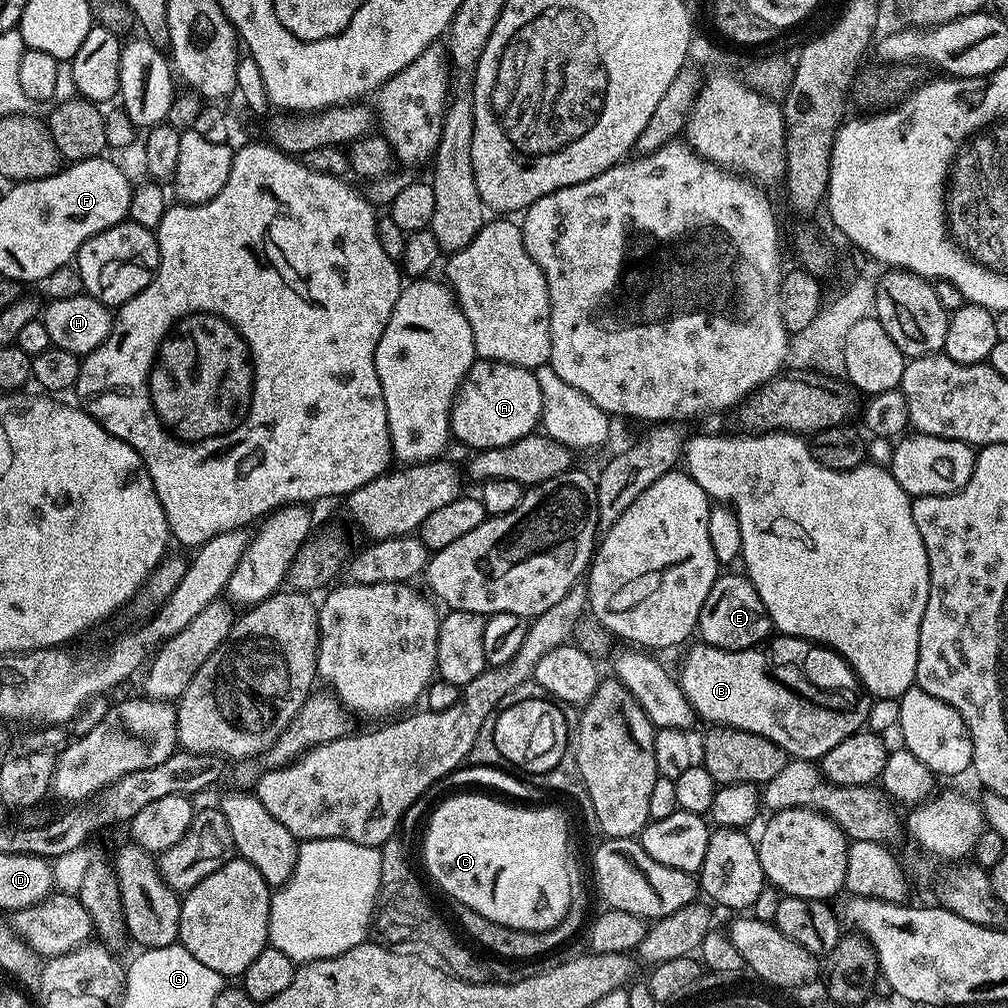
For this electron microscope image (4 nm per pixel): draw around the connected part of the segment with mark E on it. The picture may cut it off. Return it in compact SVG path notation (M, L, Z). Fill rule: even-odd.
M717 575L706 602L702 602L698 636L701 641L722 650L746 650L763 645L773 635L772 619L758 598L758 590L749 582L747 575Z

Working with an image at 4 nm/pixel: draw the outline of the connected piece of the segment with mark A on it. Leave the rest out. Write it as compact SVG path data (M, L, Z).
M477 359L464 376L464 383L460 386L458 396L459 399L452 407L452 436L460 439L468 450L497 448L510 442L518 442L518 438L526 438L537 431L544 415L542 390L538 390L535 371L513 364L503 364L497 360Z

